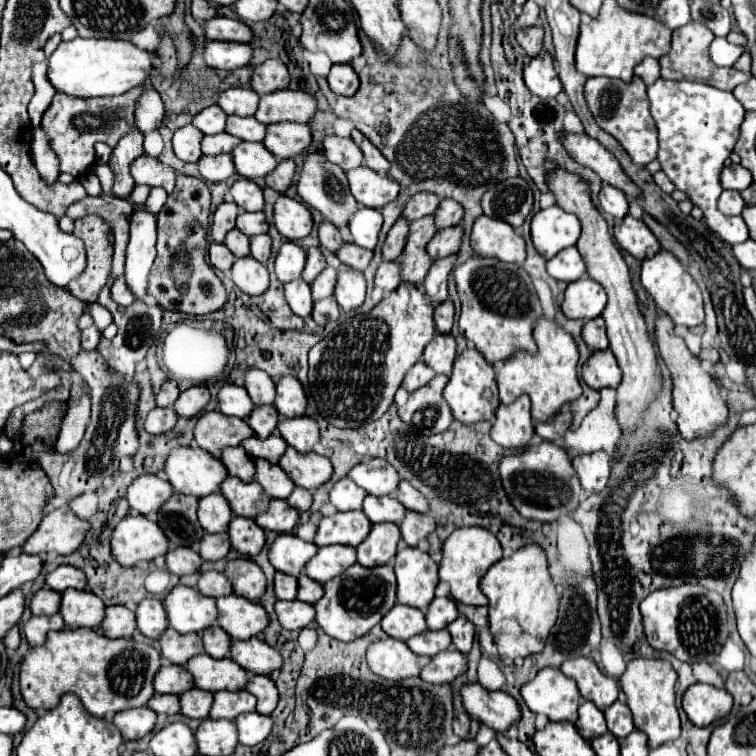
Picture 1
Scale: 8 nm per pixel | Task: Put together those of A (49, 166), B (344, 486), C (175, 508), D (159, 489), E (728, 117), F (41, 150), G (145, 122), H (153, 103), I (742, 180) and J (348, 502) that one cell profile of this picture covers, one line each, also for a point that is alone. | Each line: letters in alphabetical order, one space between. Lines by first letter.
A F
B J
C
D
E
G H
I

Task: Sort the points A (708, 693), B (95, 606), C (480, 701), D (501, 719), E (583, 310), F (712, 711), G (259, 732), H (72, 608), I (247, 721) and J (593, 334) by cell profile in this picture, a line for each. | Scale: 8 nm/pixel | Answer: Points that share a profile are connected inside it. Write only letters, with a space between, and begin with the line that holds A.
A F
B H
C D
E
G I
J

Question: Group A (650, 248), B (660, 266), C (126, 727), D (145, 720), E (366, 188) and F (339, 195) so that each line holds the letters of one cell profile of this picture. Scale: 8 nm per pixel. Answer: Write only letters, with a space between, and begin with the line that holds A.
A
B
C D
E
F

